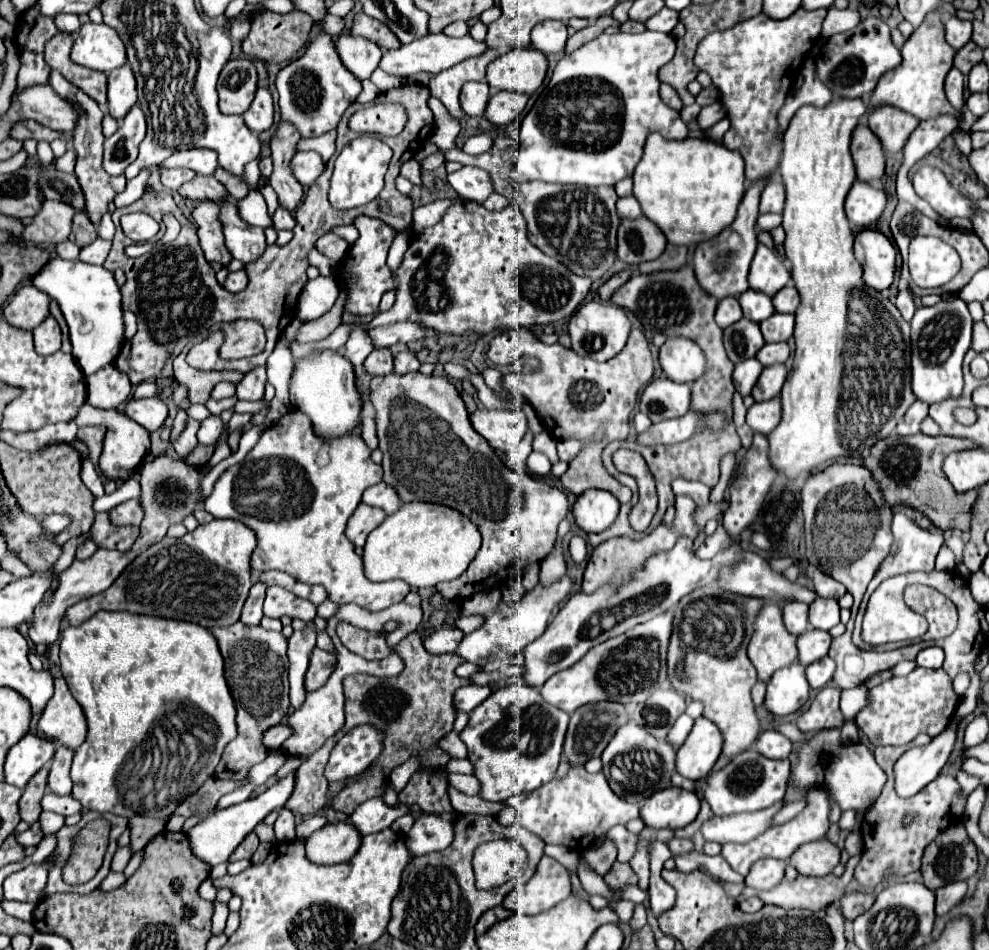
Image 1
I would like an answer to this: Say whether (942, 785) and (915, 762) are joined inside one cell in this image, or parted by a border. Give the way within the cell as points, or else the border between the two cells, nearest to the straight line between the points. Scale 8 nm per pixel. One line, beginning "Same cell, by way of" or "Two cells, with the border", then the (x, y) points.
Two cells, with the border (895, 788), (899, 796), (908, 798), (917, 794), (921, 788), (924, 788), (931, 780), (940, 776), (940, 774)

